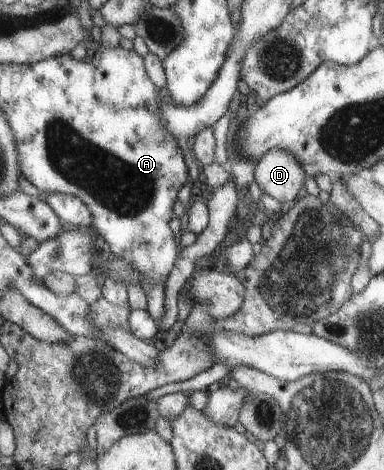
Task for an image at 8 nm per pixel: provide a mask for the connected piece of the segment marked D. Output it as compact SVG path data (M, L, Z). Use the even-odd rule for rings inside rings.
M284 150L266 153L254 169L254 180L262 194L284 203L294 200L304 182L304 170L292 154Z

